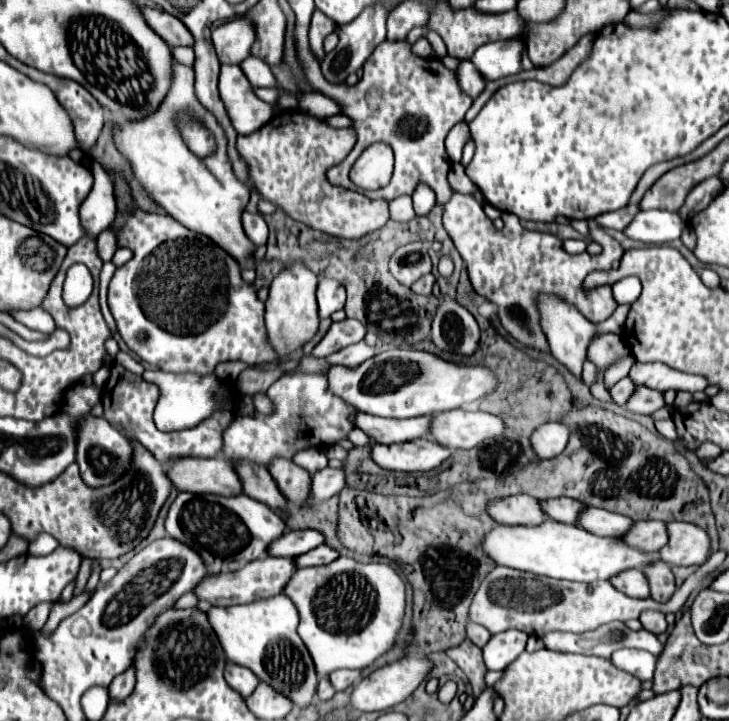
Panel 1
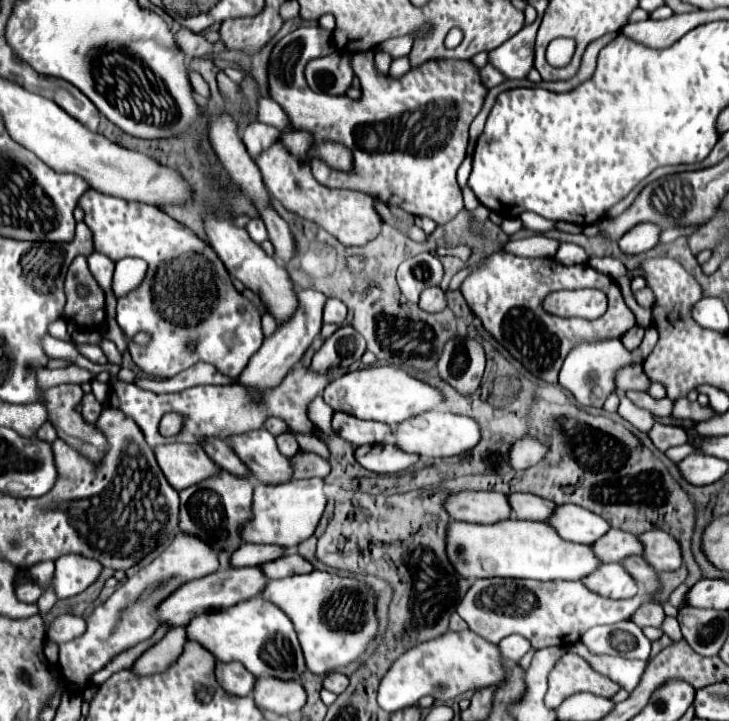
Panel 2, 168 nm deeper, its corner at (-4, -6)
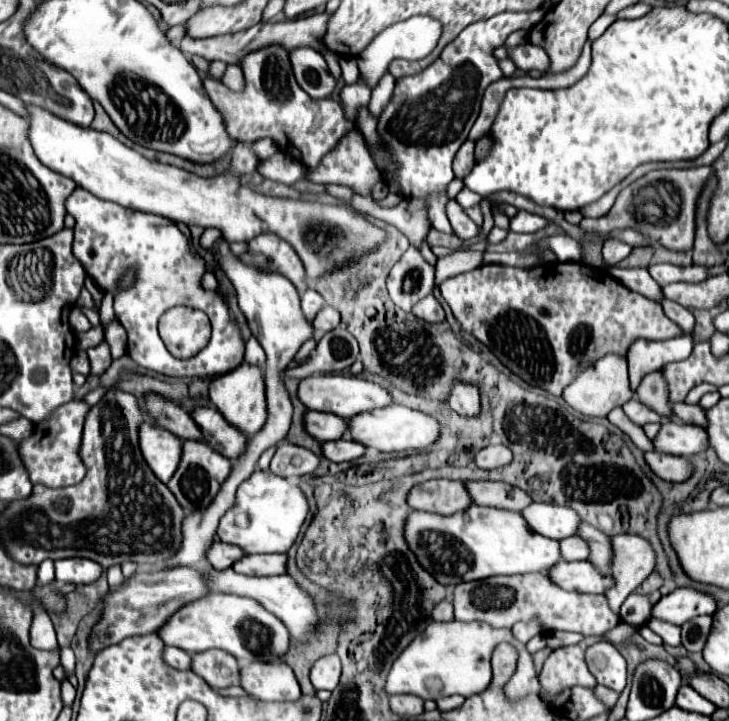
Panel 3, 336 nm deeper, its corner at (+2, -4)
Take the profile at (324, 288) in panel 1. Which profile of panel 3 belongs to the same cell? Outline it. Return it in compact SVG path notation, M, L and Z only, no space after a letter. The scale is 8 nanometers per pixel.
M324 306L320 310L320 314L314 318L314 328L318 332L330 332L330 330L338 328L338 324L340 324L340 314L330 306Z

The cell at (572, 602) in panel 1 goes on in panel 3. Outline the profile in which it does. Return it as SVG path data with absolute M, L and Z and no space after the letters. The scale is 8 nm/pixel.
M522 574L522 576L494 576L474 582L462 582L454 588L454 616L462 622L482 620L490 626L498 628L512 628L518 620L532 620L540 618L542 628L546 632L566 630L578 632L582 636L588 634L606 634L618 626L620 618L610 610L606 598L602 594L580 594L580 592L566 592L550 582L546 574Z

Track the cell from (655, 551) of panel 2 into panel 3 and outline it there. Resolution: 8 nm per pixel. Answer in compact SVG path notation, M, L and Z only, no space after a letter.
M618 534L610 540L614 546L614 558L610 560L608 574L614 578L614 586L606 590L604 596L610 610L616 610L618 614L626 596L654 570L654 550L644 538L634 534Z

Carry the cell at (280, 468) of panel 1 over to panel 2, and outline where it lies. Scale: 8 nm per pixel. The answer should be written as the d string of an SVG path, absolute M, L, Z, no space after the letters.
M260 428L242 436L232 436L232 448L262 484L276 486L292 480L292 460L280 454L274 436Z

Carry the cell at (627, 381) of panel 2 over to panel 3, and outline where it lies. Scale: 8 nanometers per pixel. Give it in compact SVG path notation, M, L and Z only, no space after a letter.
M662 372L646 374L642 378L636 394L638 394L640 402L644 402L648 408L658 412L660 416L676 420L674 414L670 414L670 400L668 400L668 394L666 394L666 380L662 378Z

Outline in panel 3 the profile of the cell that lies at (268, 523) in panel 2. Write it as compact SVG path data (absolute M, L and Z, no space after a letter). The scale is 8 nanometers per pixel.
M256 470L248 480L238 486L236 506L232 506L218 526L218 538L228 544L240 546L246 554L266 554L266 552L288 552L296 542L298 532L306 520L308 502L302 490L286 478L272 474L270 470Z

